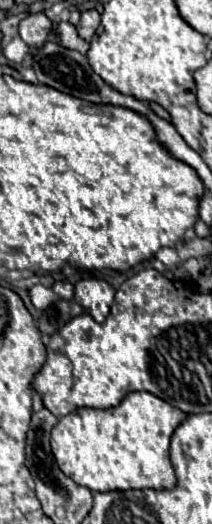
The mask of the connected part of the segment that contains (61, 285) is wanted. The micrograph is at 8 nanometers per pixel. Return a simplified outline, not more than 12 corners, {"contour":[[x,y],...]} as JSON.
{"contour":[[67,280],[53,284],[53,292],[65,300],[73,298],[73,284]]}

